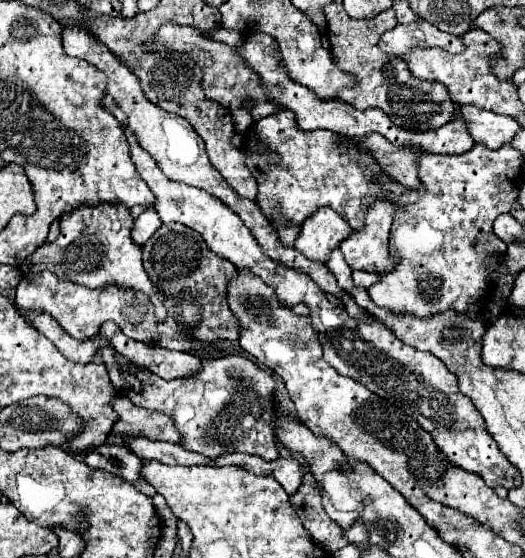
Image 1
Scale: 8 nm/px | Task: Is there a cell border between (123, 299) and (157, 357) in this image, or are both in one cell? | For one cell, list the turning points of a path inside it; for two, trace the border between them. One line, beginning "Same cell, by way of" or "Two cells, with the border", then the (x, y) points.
Two cells, with the border (98, 336), (99, 327), (104, 322), (112, 321), (120, 327), (120, 330), (128, 338), (133, 338), (146, 344), (154, 344)

